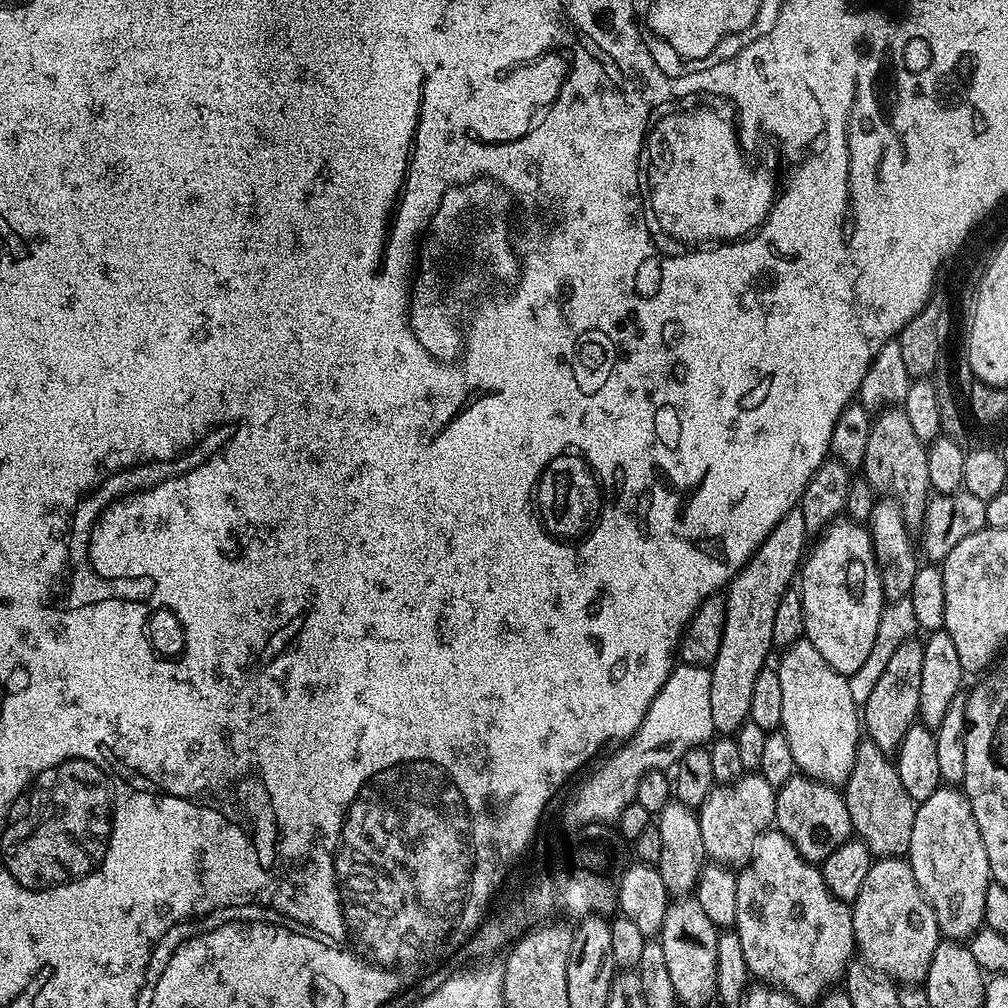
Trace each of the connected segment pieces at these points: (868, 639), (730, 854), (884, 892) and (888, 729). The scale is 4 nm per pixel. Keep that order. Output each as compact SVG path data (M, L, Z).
M840 518L824 529L816 545L802 561L798 572L798 587L804 607L804 636L830 662L834 670L850 677L860 670L863 662L873 649L877 637L879 619L886 607L884 587L880 577L880 563L876 561L876 551L872 545L872 533L863 523L851 518Z
M745 774L739 776L732 784L713 787L706 802L702 802L698 809L705 857L709 861L725 866L747 864L752 859L756 839L773 827L776 818L776 793L777 789L772 788L770 782L766 782L766 778L762 778L758 774Z
M904 858L873 859L862 881L862 890L858 890L858 898L851 901L850 907L859 959L901 985L923 985L942 935L935 910L919 889L909 861Z
M909 638L902 642L898 650L891 655L885 673L871 691L869 700L862 705L863 731L867 739L875 742L878 750L895 753L902 738L906 738L906 730L910 730L913 724L917 723L920 714L918 694L922 686L923 654L924 646L919 639Z

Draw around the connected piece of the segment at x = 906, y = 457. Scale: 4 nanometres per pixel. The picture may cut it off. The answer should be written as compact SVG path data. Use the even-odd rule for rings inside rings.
M886 407L872 420L872 429L867 439L862 474L877 493L891 498L899 504L904 521L909 529L920 530L924 527L924 515L930 499L930 474L926 471L925 441L914 434L910 418L903 407Z

